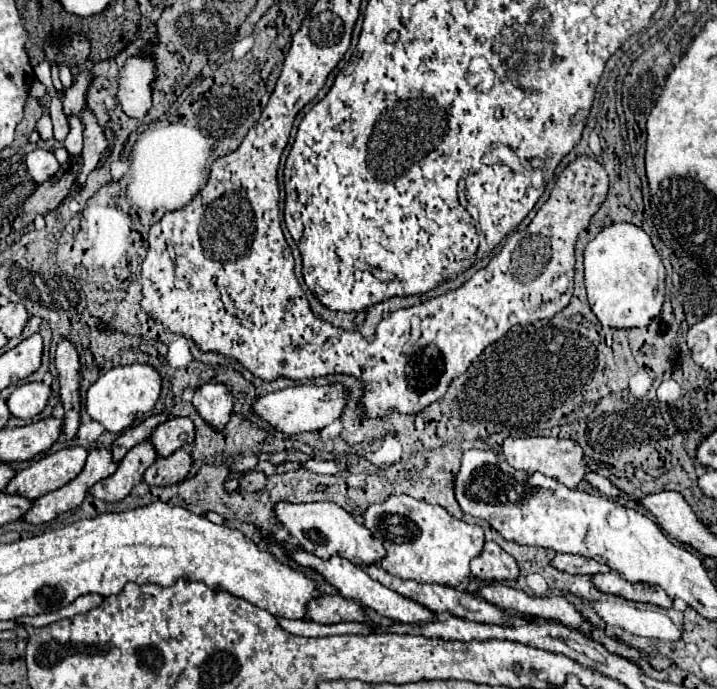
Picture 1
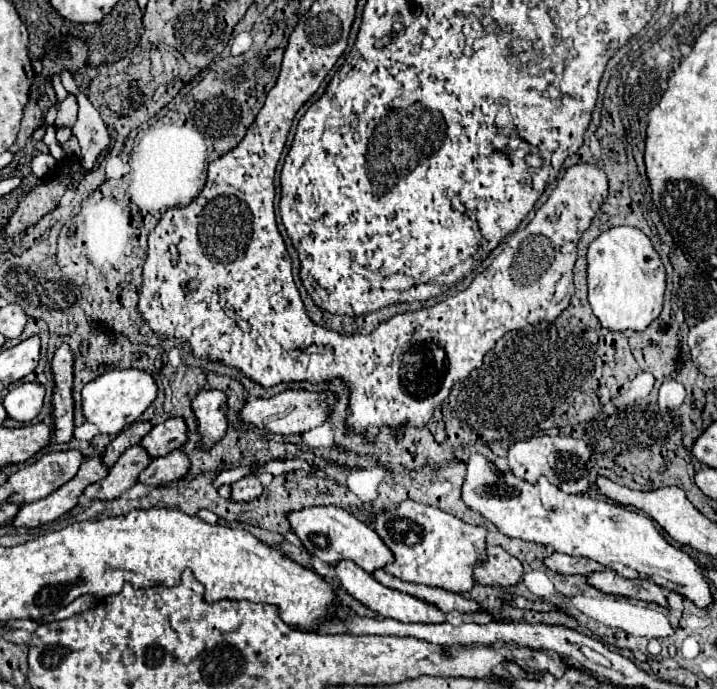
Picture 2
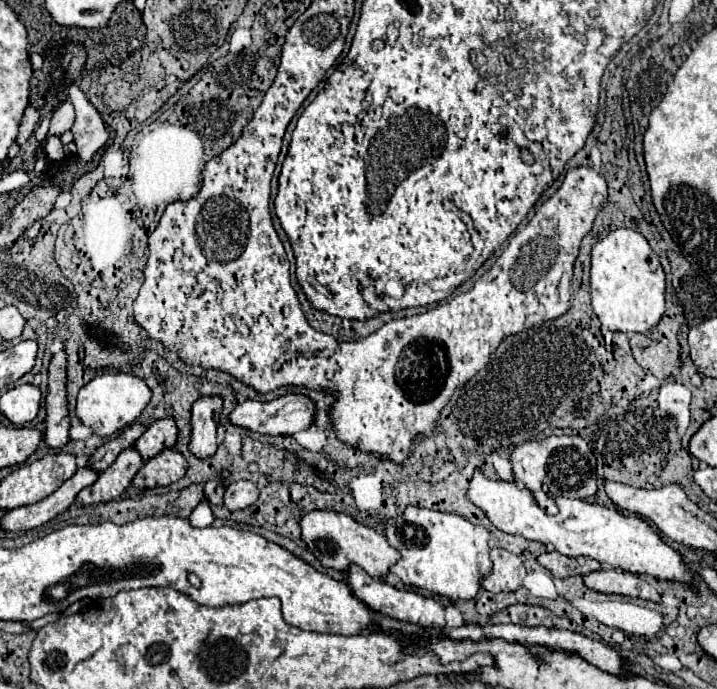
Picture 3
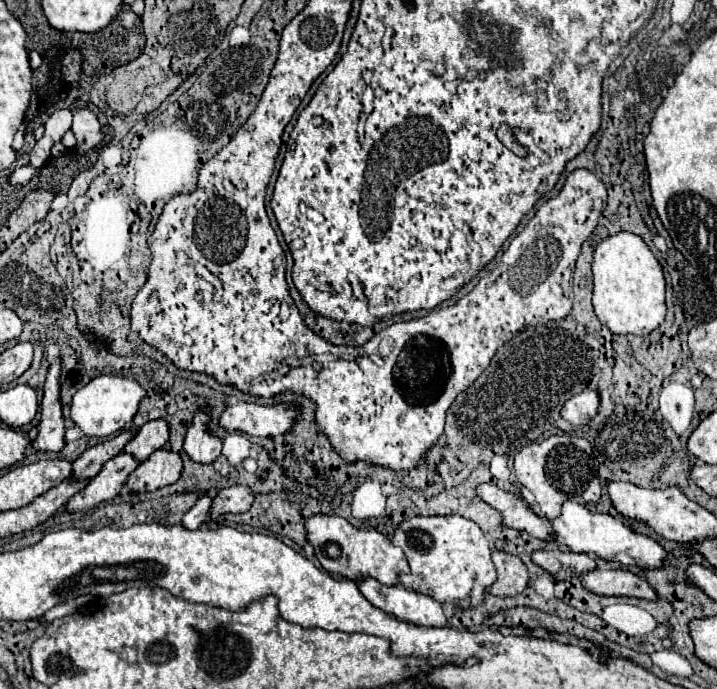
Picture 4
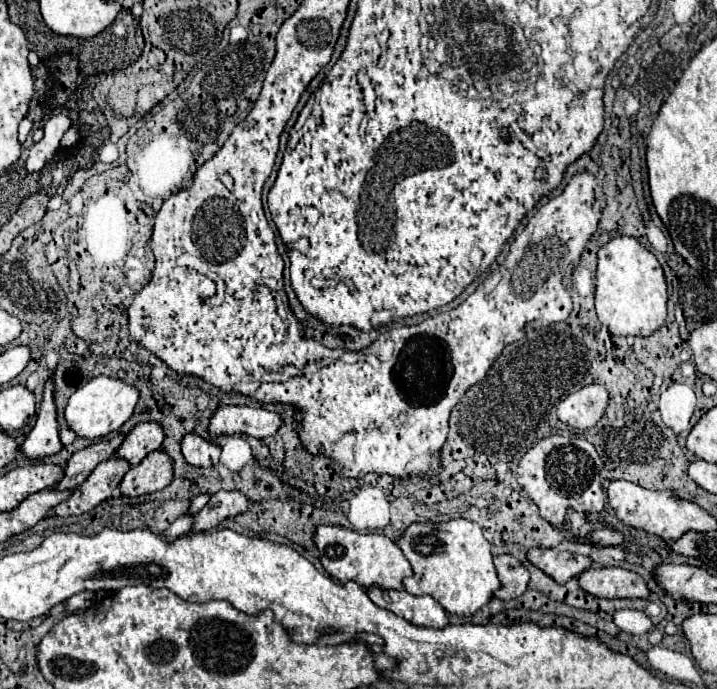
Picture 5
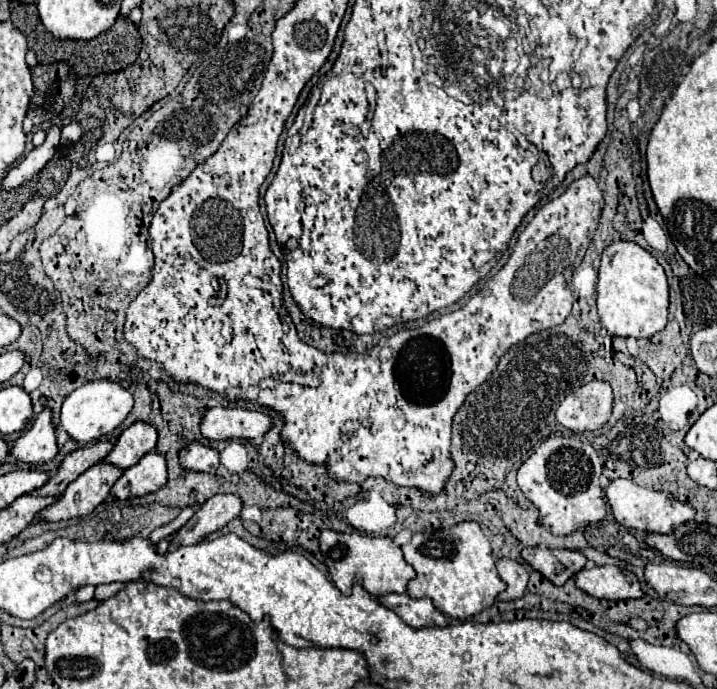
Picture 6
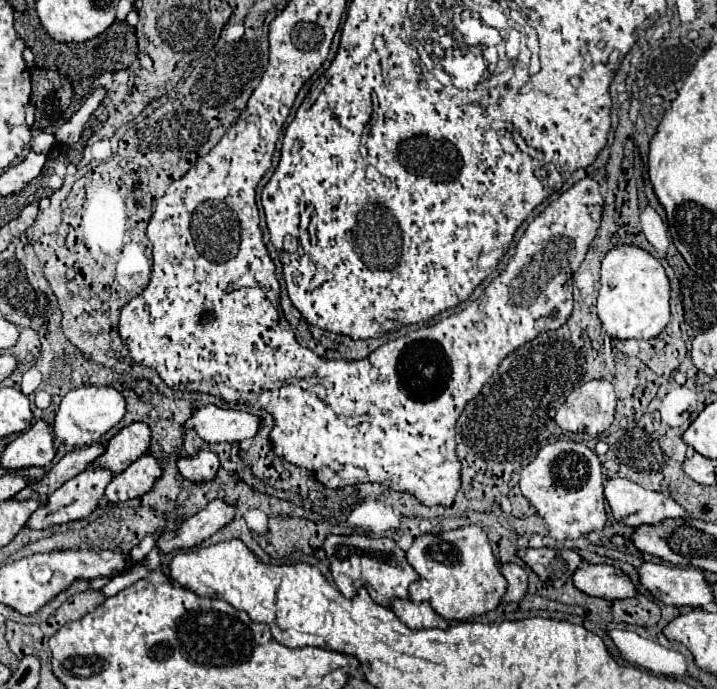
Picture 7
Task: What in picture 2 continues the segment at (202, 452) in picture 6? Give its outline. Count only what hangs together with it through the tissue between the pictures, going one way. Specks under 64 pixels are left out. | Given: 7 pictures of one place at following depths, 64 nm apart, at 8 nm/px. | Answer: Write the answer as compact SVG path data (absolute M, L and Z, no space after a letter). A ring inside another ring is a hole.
M202 390L192 400L192 412L198 420L200 448L212 448L226 434L226 394L220 390Z

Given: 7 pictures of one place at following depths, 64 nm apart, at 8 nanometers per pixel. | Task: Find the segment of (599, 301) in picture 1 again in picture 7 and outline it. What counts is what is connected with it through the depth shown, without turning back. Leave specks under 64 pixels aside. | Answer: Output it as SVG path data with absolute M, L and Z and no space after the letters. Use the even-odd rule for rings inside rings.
M616 246L602 260L600 274L602 278L598 294L598 318L610 338L648 340L658 336L666 328L670 320L670 286L662 264L654 256L650 256L638 246Z

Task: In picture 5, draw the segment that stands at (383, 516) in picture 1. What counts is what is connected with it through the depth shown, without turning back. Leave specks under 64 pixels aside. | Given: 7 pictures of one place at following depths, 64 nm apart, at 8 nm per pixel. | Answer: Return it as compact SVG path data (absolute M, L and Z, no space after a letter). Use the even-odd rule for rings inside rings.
M456 518L446 524L412 524L398 546L414 570L414 576L404 580L404 590L414 596L432 596L448 614L472 616L500 588L490 542L482 536L482 528L476 522Z

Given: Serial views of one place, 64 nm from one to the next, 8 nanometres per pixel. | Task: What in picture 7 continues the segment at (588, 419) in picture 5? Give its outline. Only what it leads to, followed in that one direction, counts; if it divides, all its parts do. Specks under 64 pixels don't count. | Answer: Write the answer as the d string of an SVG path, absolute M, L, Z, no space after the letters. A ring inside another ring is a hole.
M590 380L576 388L556 412L556 424L566 432L586 432L598 436L604 432L616 410L614 388L608 380Z

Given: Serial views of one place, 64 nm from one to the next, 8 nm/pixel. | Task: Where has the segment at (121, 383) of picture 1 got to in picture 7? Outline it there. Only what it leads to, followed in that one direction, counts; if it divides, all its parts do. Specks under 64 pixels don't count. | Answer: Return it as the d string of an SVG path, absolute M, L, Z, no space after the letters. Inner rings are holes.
M96 386L74 388L58 404L54 424L52 424L52 434L54 434L54 438L58 438L64 444L74 446L74 448L90 446L102 434L106 434L112 426L116 426L122 420L124 412L126 412L124 396L110 386L104 386L104 388L96 388Z

